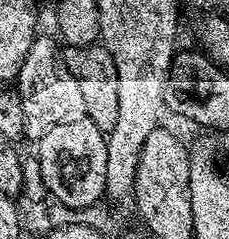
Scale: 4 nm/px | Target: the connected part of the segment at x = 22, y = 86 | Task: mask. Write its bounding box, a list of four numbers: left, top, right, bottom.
[16,37,86,139]

